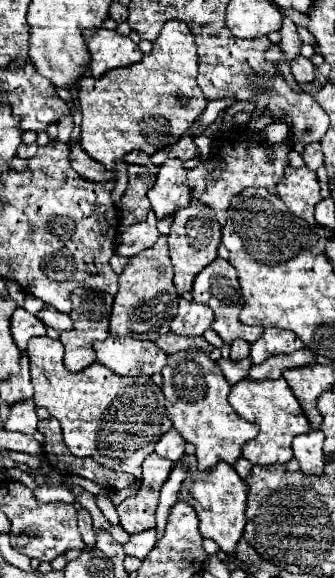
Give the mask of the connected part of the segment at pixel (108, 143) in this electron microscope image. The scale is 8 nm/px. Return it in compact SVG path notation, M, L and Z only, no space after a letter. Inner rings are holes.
M168 20L158 40L154 42L152 52L144 54L144 58L138 64L110 70L98 80L92 76L82 76L78 82L78 102L80 102L80 112L84 116L82 140L80 140L84 150L96 162L110 168L118 158L122 158L132 150L154 154L156 150L162 150L164 146L178 142L182 134L192 126L192 122L202 116L208 104L202 90L196 84L196 72L198 72L198 54L190 28L186 26L186 22Z

